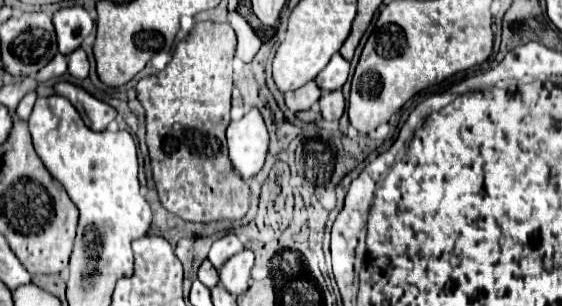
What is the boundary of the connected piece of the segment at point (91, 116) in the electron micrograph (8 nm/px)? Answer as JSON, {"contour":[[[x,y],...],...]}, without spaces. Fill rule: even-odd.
{"contour":[[[58,81],[54,85],[54,91],[62,97],[66,97],[68,101],[72,101],[72,105],[80,111],[84,123],[92,129],[92,131],[104,131],[108,127],[108,123],[116,117],[116,111],[98,101],[96,97],[92,97],[88,91],[84,91],[82,87],[68,83],[68,81]]]}

